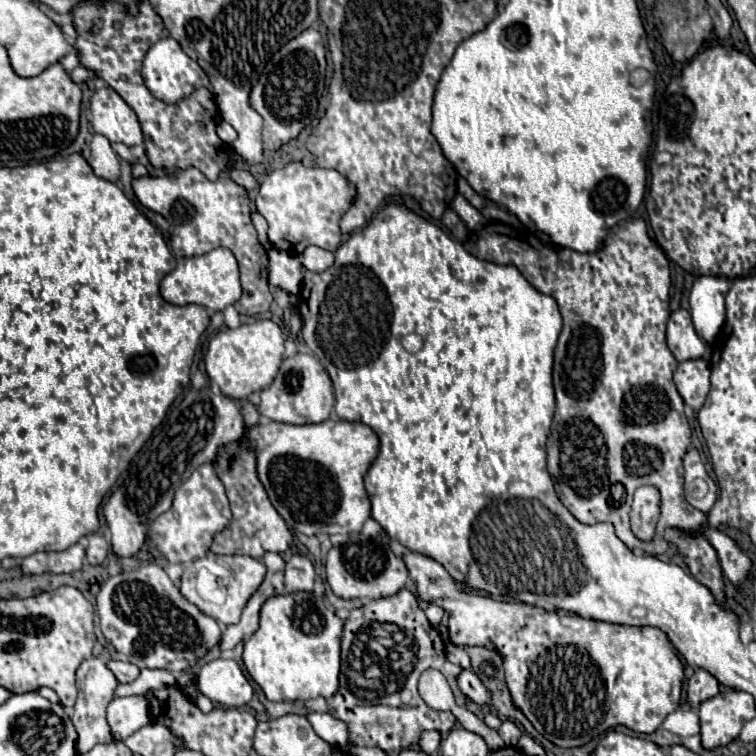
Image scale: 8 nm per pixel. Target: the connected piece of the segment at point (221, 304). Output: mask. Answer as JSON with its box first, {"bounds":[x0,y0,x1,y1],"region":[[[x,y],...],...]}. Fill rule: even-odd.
{"bounds":[160,248,242,313],"region":[[[214,248],[212,252],[202,256],[180,258],[176,268],[164,276],[164,280],[160,282],[160,288],[164,288],[164,298],[170,304],[176,304],[176,306],[200,304],[209,313],[224,310],[226,306],[234,304],[242,296],[238,264],[234,254],[228,248]]]}

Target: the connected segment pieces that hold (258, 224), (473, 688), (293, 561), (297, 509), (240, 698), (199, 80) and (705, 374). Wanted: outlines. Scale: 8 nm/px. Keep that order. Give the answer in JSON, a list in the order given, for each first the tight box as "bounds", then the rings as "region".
[{"bounds":[250,211,272,250],"region":[[[252,211],[250,216],[252,222],[254,222],[254,227],[257,231],[260,243],[265,248],[265,250],[269,250],[272,248],[272,245],[267,237],[268,224],[266,220],[264,220],[264,217],[261,216],[257,211]]]},{"bounds":[458,670,490,704],"region":[[[464,670],[458,676],[458,686],[460,690],[476,704],[490,704],[490,690],[482,684],[482,680],[478,680],[478,676],[470,670]]]},{"bounds":[286,554,314,592],"region":[[[292,554],[286,562],[286,592],[300,592],[312,590],[314,586],[314,566],[304,554]]]},{"bounds":[246,420,380,536],"region":[[[324,420],[302,426],[270,422],[268,426],[248,428],[246,438],[258,456],[260,482],[264,484],[274,508],[292,530],[306,536],[350,534],[362,530],[362,524],[370,518],[370,498],[364,490],[364,476],[380,446],[378,436],[370,426],[346,420]]]},{"bounds":[196,658,254,708],"region":[[[218,658],[204,664],[196,676],[196,688],[212,702],[240,708],[252,700],[254,688],[234,660]]]},{"bounds":[142,38,210,104],"region":[[[162,38],[158,40],[146,54],[144,58],[144,66],[142,66],[142,78],[148,86],[148,90],[152,92],[152,96],[156,96],[158,100],[164,100],[168,104],[174,104],[178,100],[182,100],[184,96],[190,96],[196,88],[210,88],[208,76],[202,72],[202,68],[198,66],[196,60],[190,60],[190,56],[186,56],[180,48],[180,44],[174,38]]]},{"bounds":[674,358,710,410],"region":[[[704,358],[686,360],[674,372],[674,382],[684,402],[694,410],[700,410],[710,390],[710,368]]]}]

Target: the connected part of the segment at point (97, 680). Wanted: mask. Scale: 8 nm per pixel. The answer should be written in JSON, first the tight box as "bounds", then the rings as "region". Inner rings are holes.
{"bounds":[72,656,118,754],"region":[[[90,656],[86,658],[78,670],[76,670],[76,688],[78,688],[78,700],[74,706],[74,714],[72,714],[72,724],[78,732],[78,740],[76,740],[76,750],[80,754],[88,752],[90,748],[94,748],[96,744],[106,744],[112,742],[112,734],[110,734],[110,726],[106,722],[106,706],[110,704],[110,700],[114,698],[114,690],[118,686],[118,678],[112,674],[112,670],[106,666],[106,660],[102,656]]]}

